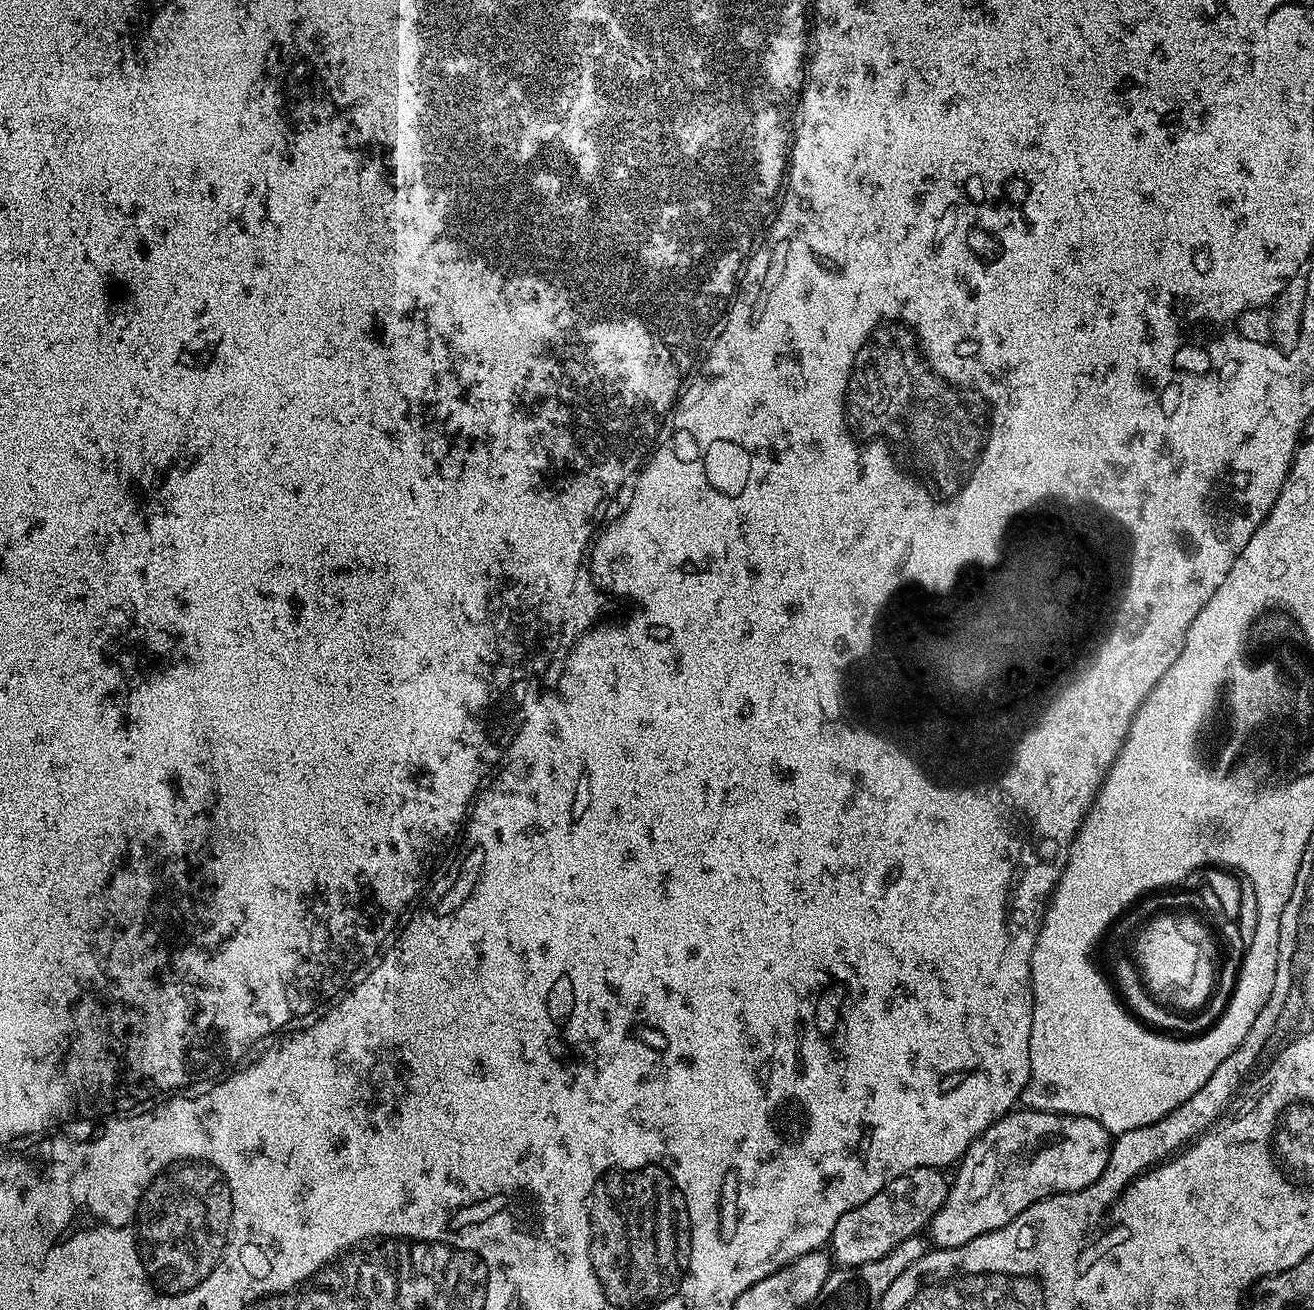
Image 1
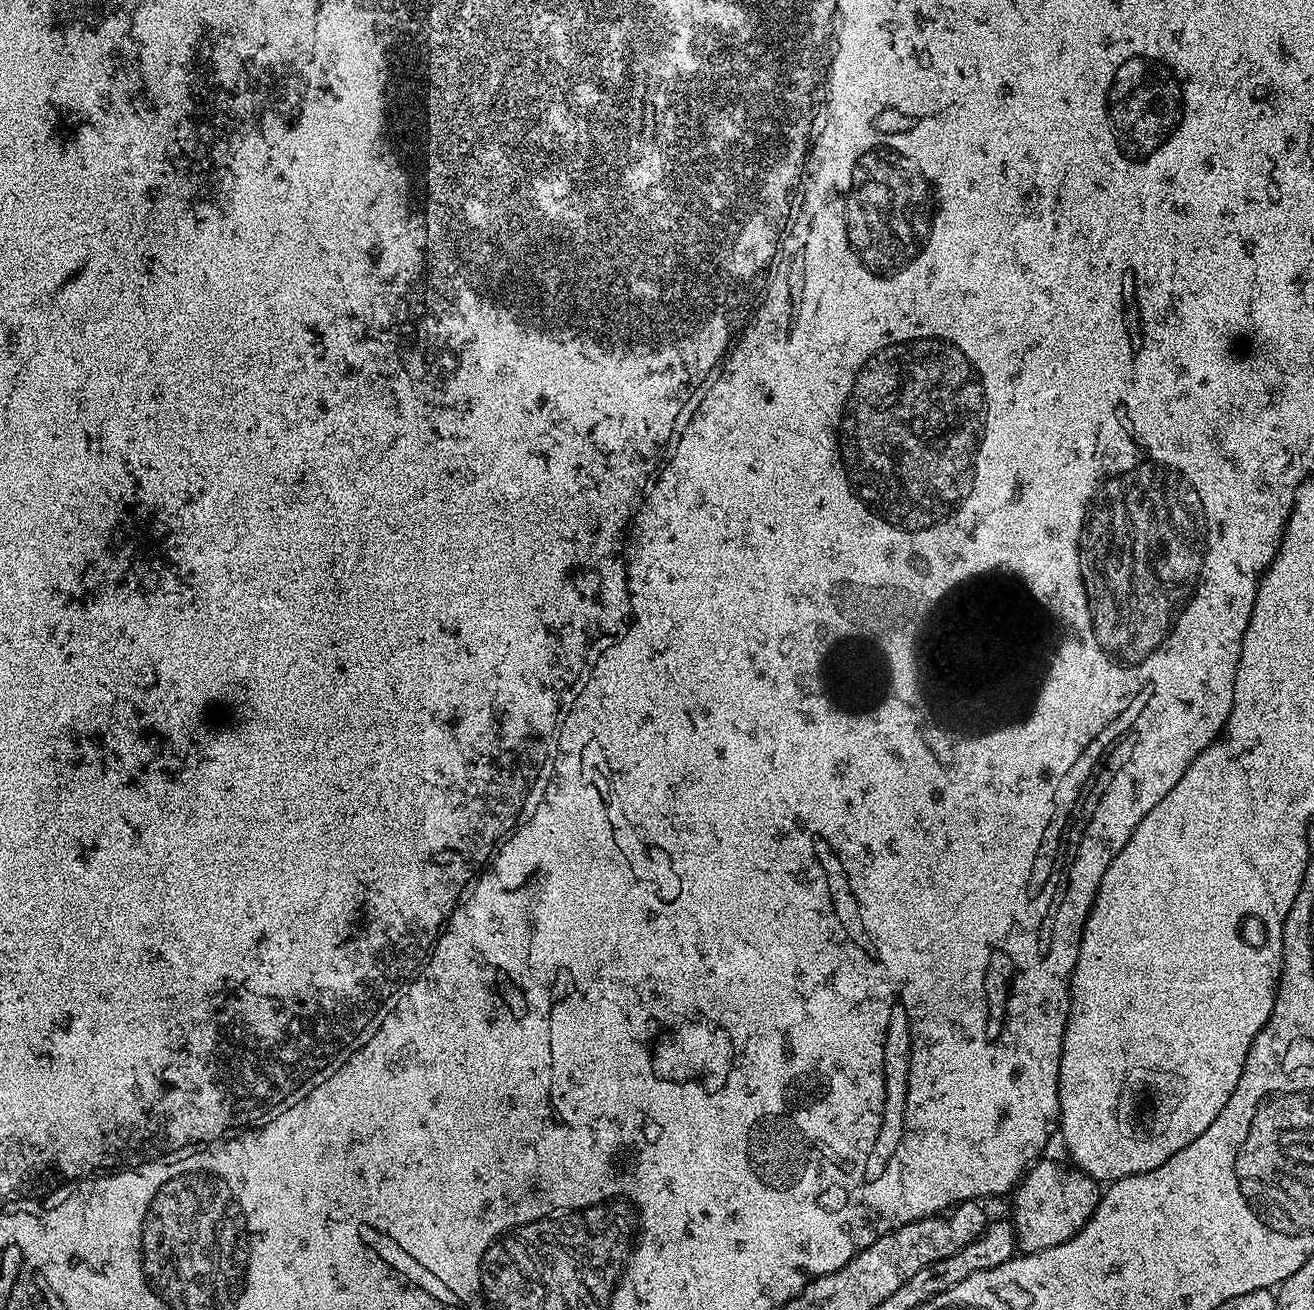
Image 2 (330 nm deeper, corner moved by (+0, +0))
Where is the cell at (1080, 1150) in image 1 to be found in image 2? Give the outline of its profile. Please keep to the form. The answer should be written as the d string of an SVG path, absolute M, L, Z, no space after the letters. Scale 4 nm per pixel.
M1048 1159L1037 1160L1025 1172L1011 1197L1010 1219L1012 1229L1016 1231L1016 1246L1021 1253L1050 1250L1050 1246L1066 1242L1084 1227L1090 1214L1094 1214L1102 1195L1101 1185L1085 1172L1067 1163L1055 1164Z

